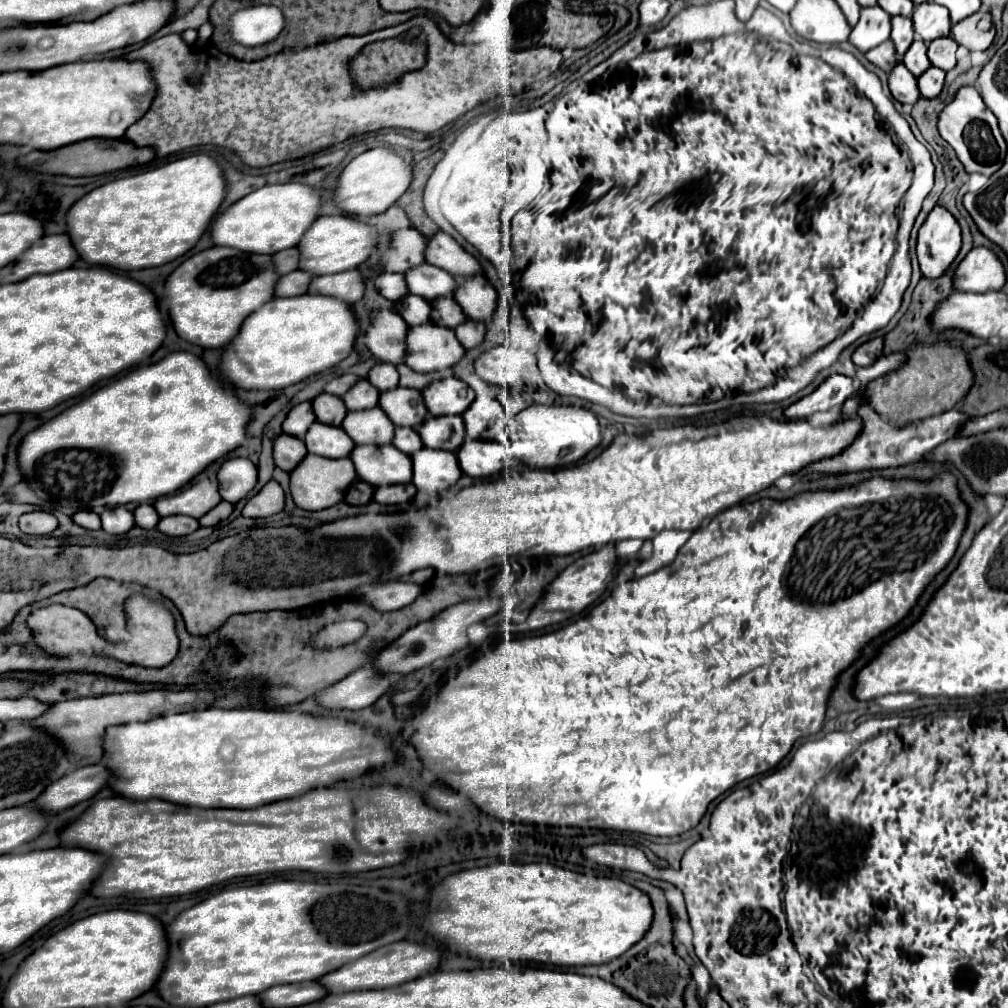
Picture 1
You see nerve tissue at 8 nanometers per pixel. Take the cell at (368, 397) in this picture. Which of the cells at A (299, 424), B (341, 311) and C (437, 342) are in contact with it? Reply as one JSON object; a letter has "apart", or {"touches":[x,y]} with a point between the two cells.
{"A":"apart","B":"apart","C":"apart"}

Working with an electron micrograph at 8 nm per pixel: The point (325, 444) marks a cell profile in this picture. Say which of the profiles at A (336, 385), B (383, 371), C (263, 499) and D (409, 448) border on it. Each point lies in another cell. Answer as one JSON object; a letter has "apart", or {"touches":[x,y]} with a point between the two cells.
{"A":"apart","B":"apart","C":"apart","D":"apart"}

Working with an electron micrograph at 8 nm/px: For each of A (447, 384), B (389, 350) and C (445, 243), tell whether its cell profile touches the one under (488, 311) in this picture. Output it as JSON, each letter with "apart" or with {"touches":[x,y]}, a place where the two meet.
{"A":"apart","B":"apart","C":{"touches":[470,276]}}

